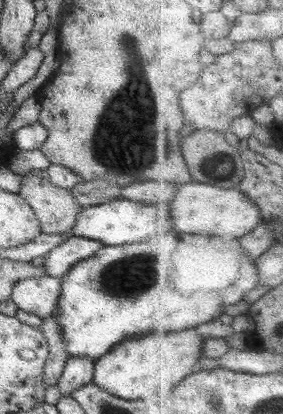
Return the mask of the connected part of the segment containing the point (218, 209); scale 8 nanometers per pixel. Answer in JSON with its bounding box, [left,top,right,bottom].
[170,180,264,238]

